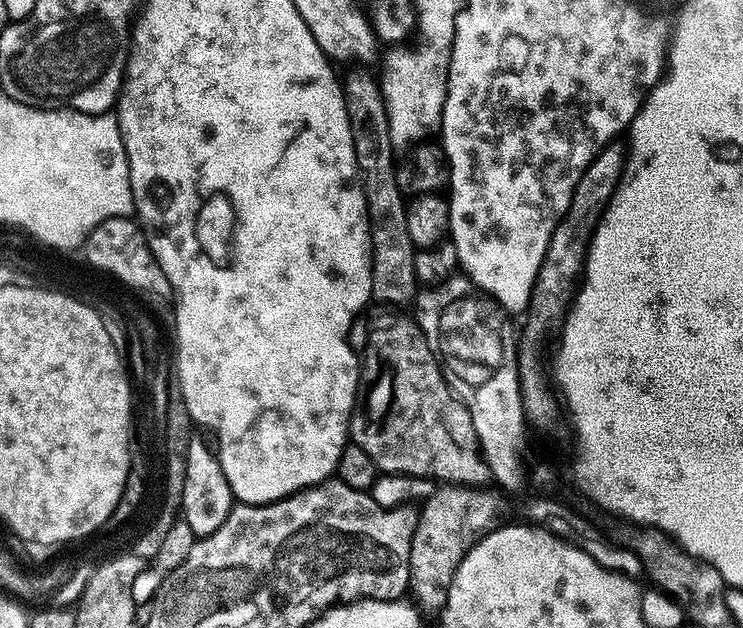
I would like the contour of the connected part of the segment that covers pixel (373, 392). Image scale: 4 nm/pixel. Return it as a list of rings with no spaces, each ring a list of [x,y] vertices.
[[[412,318],[407,320],[396,320],[393,324],[388,324],[385,328],[380,328],[368,340],[368,353],[363,353],[362,367],[360,370],[360,391],[356,398],[356,408],[352,411],[352,422],[350,425],[350,440],[351,443],[361,447],[373,459],[377,469],[381,473],[391,474],[397,472],[398,474],[406,474],[407,476],[426,476],[430,480],[443,482],[448,486],[471,486],[476,489],[483,489],[484,483],[489,483],[492,480],[492,472],[488,468],[488,464],[484,461],[484,455],[480,453],[480,443],[476,437],[476,431],[472,425],[472,419],[468,413],[467,404],[456,400],[452,397],[453,389],[450,387],[448,381],[445,379],[445,371],[438,359],[437,353],[432,351],[427,345],[426,338],[422,330]]]

